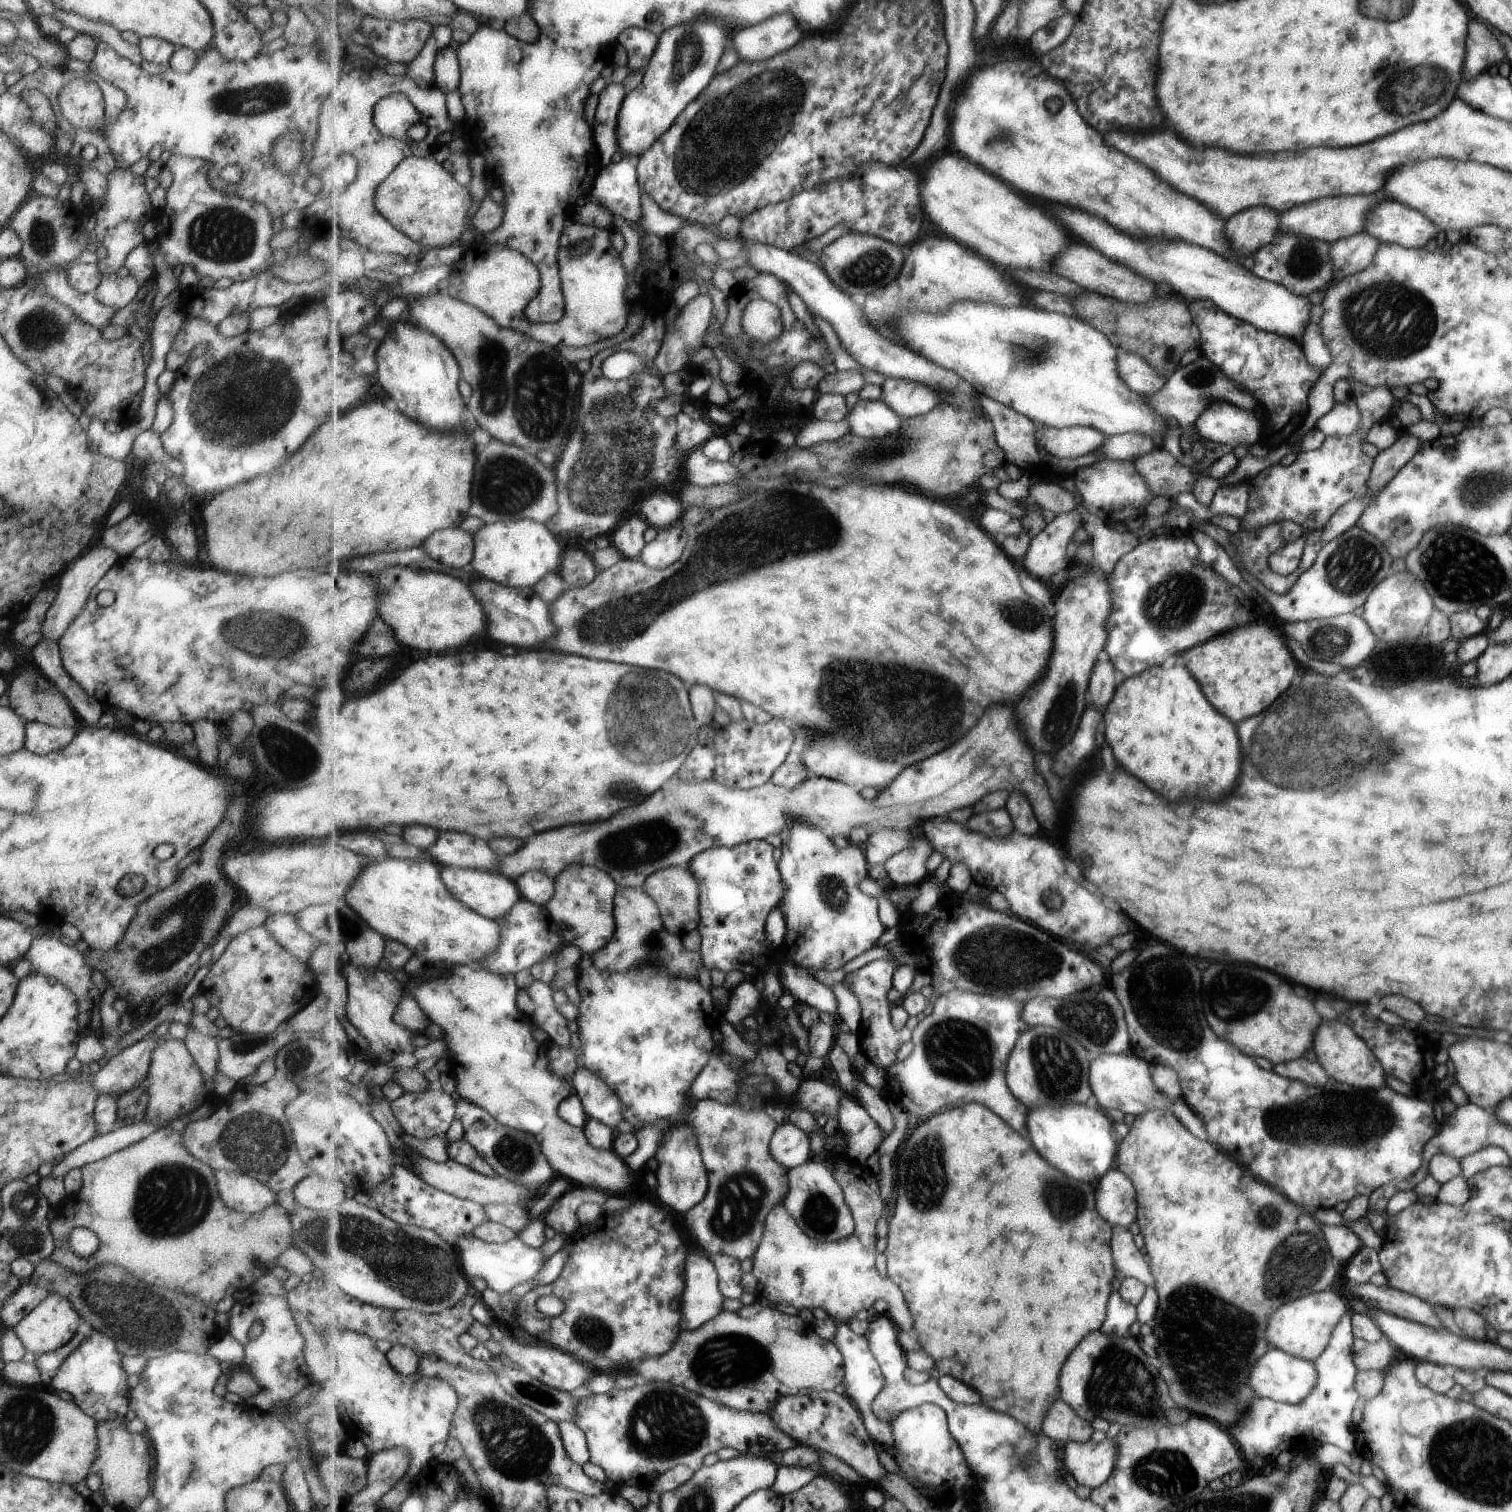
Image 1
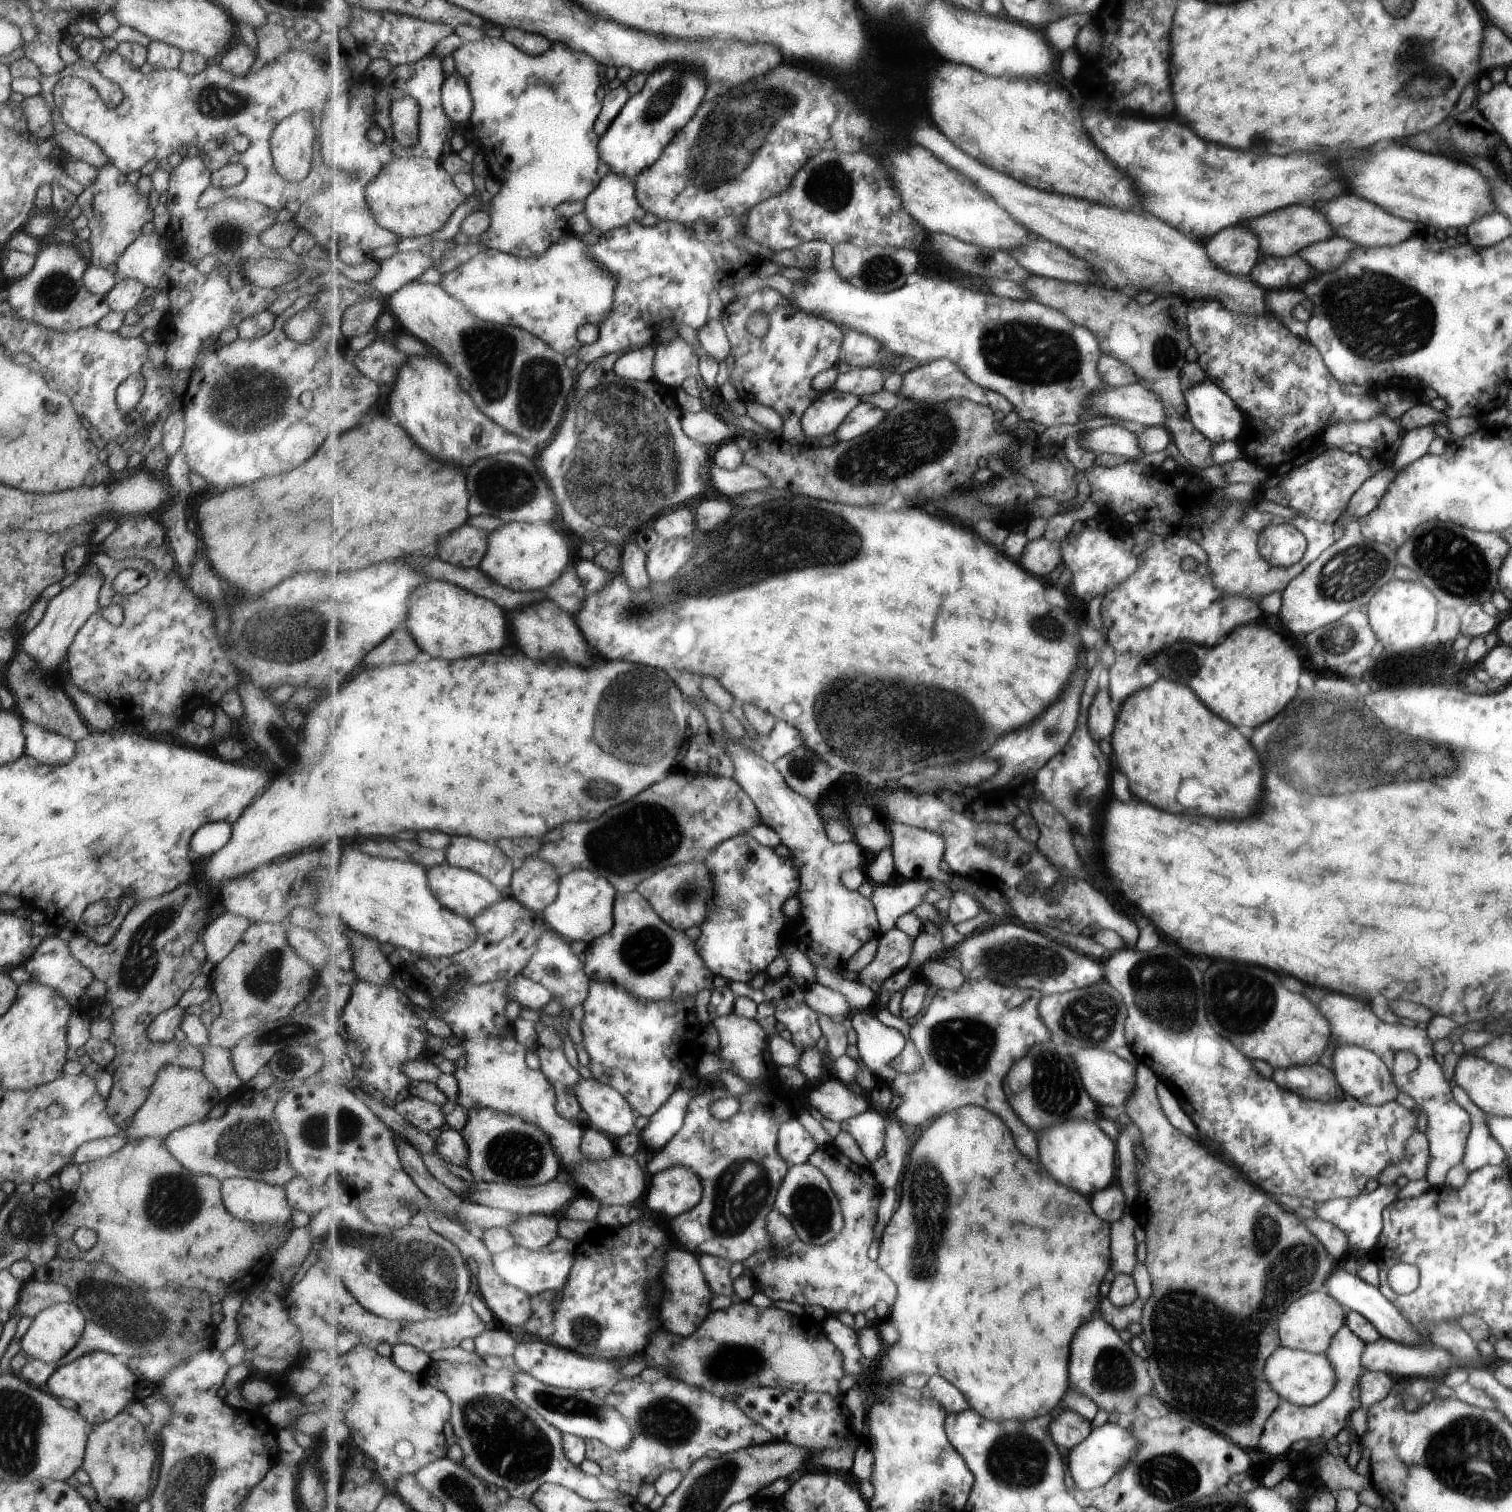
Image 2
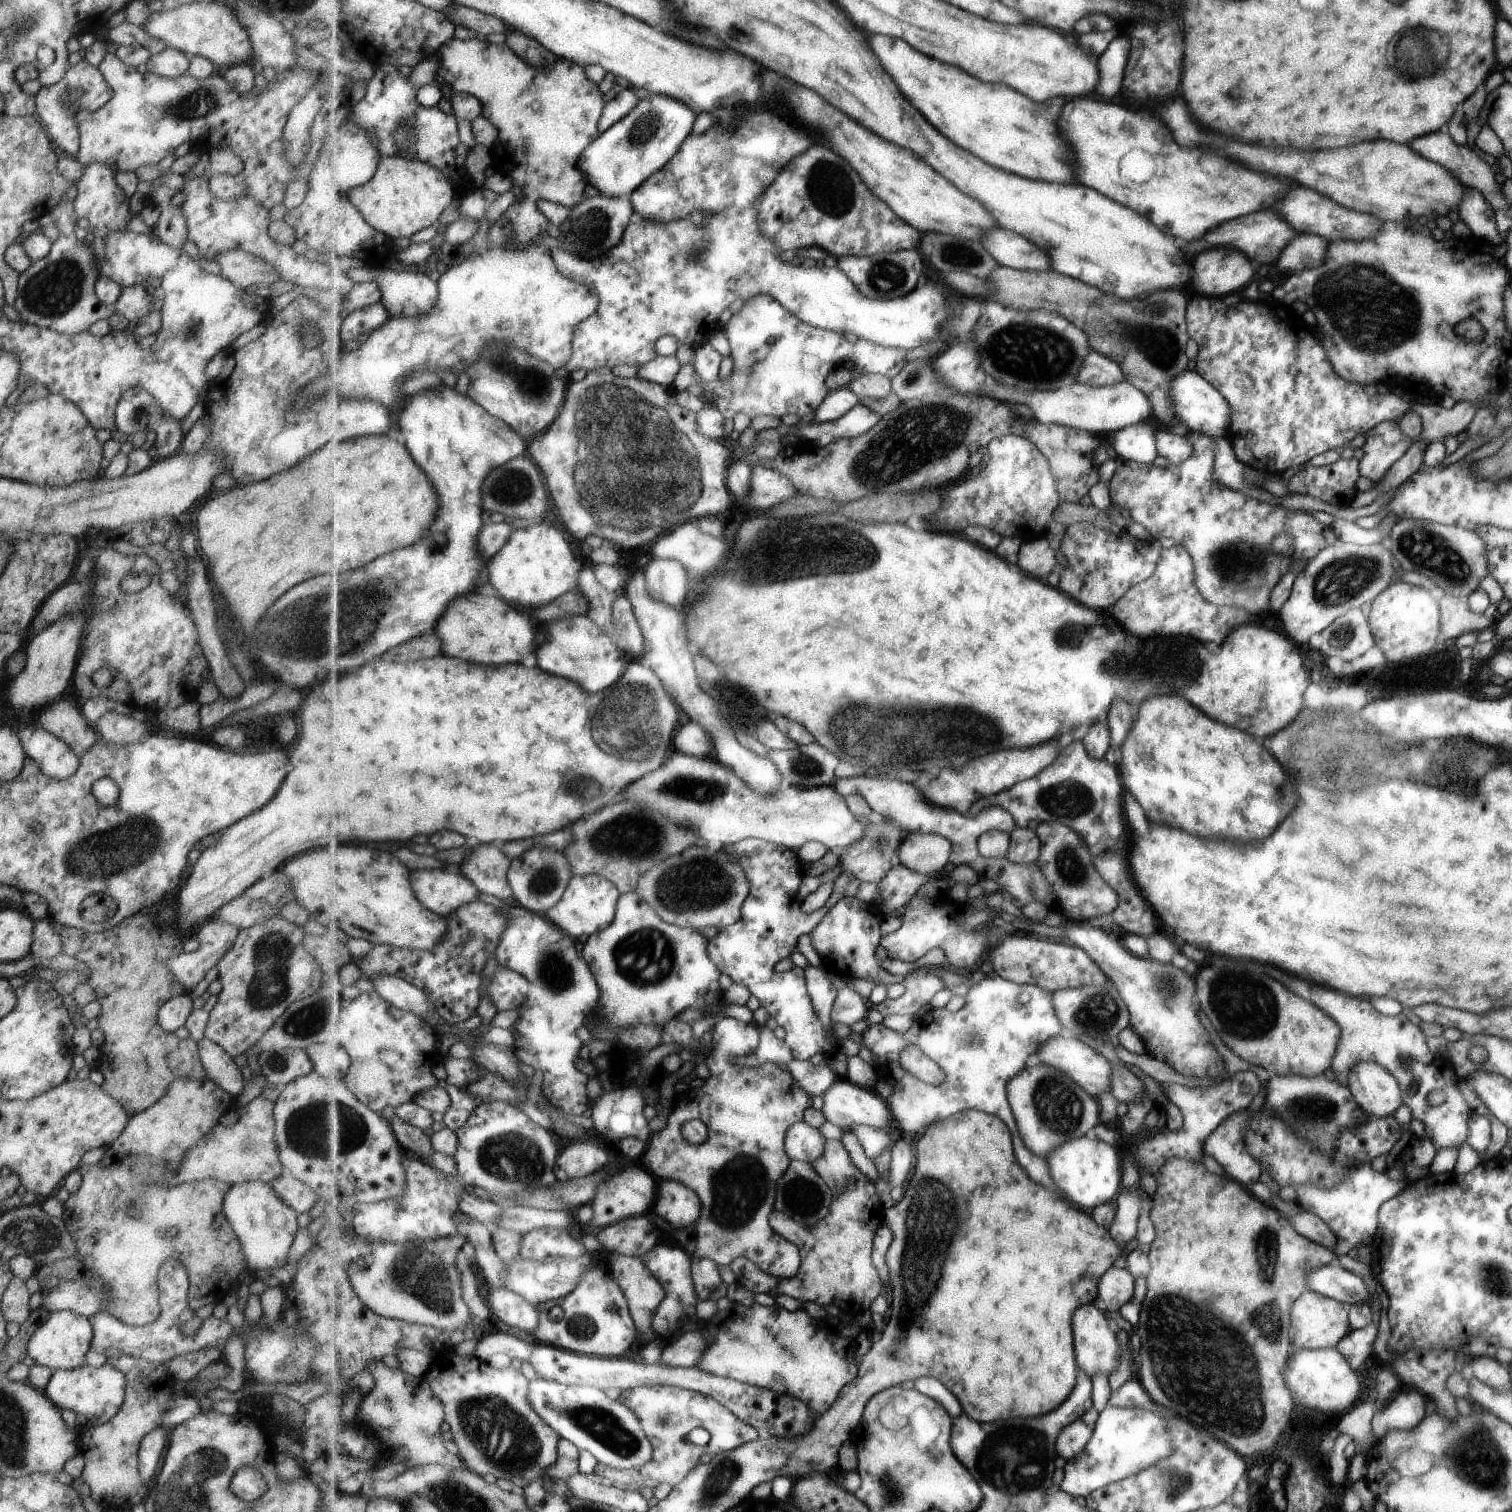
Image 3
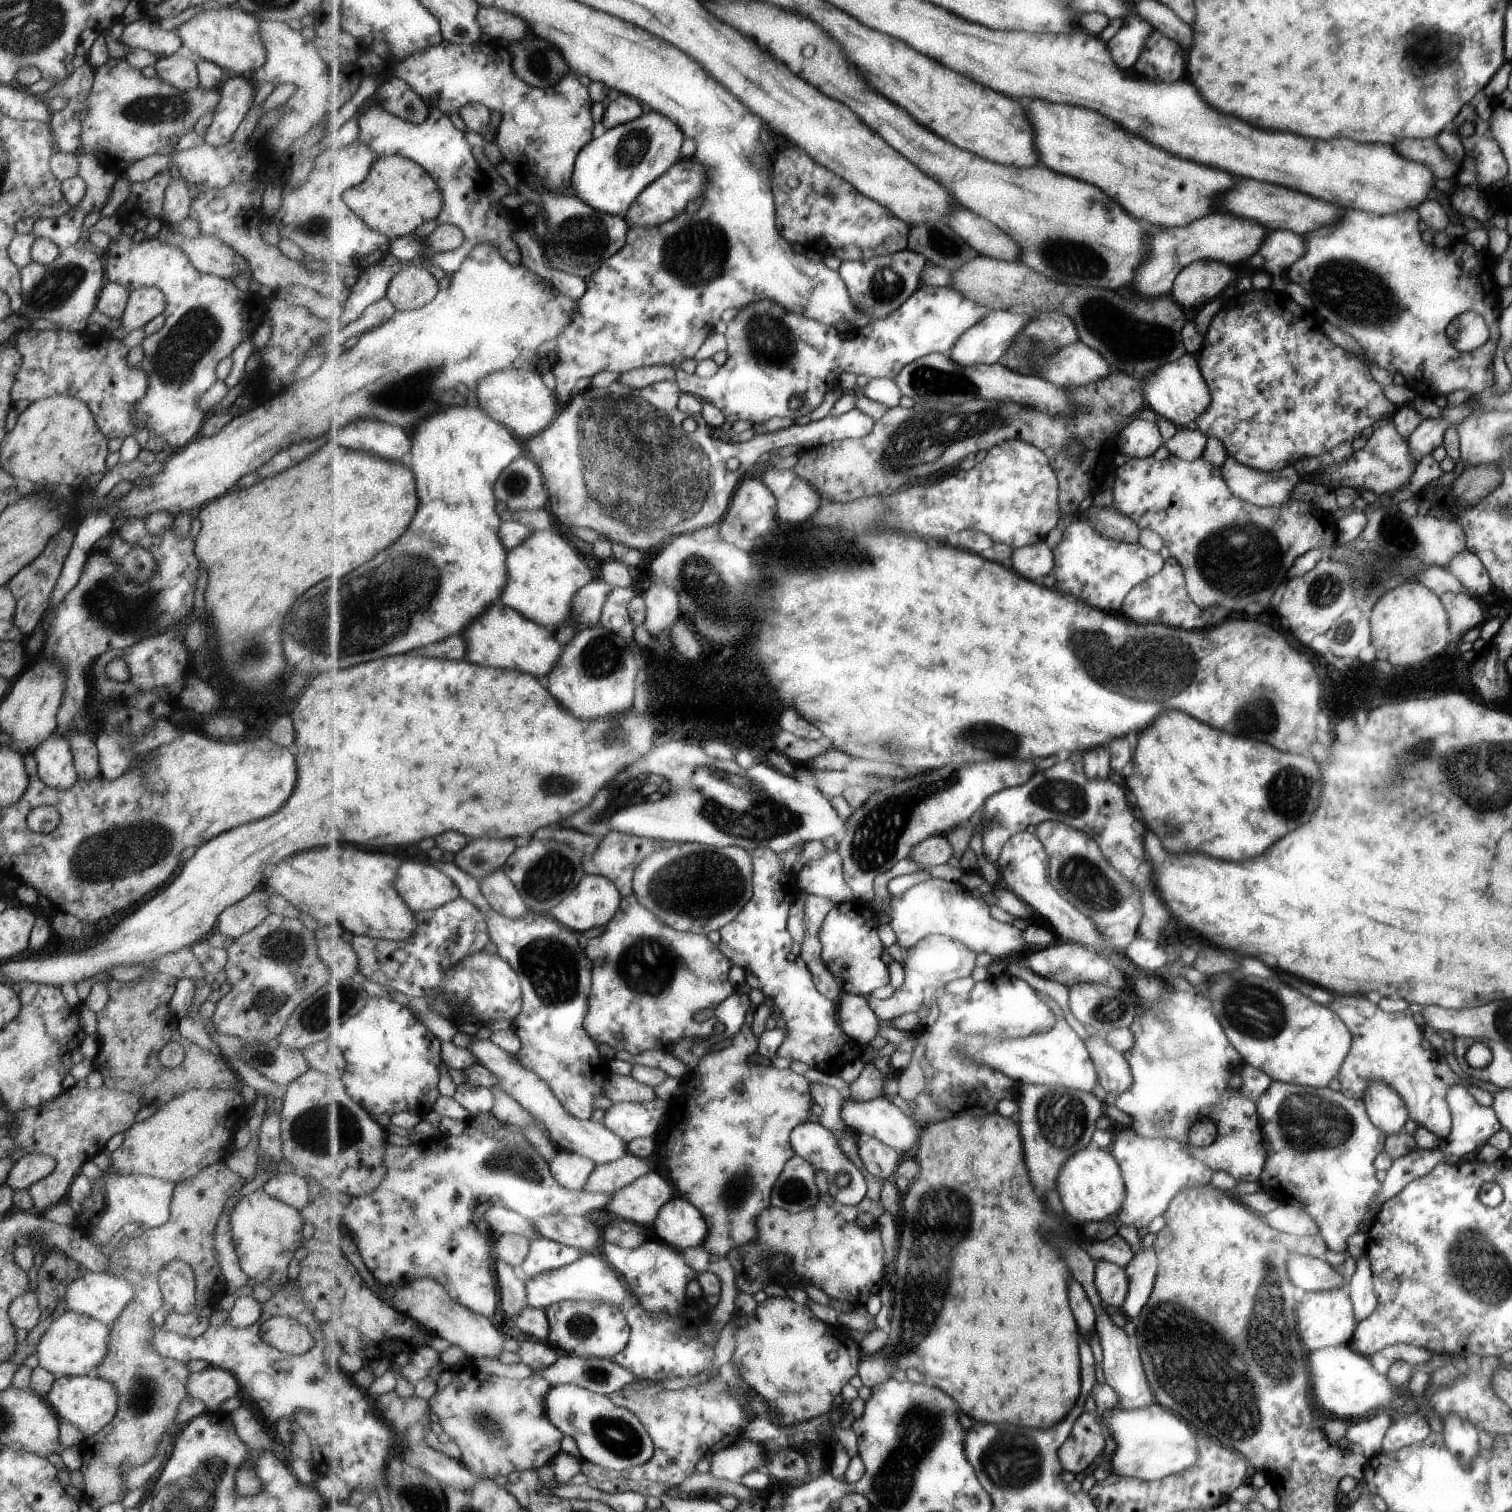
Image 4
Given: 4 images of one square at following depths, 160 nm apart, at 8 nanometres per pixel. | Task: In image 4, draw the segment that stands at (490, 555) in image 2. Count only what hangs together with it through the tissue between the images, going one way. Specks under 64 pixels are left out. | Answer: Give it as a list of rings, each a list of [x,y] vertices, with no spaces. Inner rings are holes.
[[[553,528],[532,532],[525,542],[508,552],[508,583],[500,601],[531,620],[555,629],[561,626],[561,622],[571,618],[570,606],[576,592],[593,580],[593,570],[587,561],[585,555],[575,550]]]

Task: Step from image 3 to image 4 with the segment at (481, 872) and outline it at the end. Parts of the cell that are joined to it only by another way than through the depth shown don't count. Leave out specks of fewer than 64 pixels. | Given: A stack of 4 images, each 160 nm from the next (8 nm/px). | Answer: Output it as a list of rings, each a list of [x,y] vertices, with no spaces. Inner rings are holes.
[[[503,868],[483,877],[480,885],[490,905],[501,914],[512,919],[530,915],[530,908],[517,890],[516,884]]]

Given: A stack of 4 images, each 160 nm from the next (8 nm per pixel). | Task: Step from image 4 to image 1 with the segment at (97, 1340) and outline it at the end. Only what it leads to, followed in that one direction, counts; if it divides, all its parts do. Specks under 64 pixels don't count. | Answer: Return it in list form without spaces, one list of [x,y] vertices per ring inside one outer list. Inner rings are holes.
[[[49,1293],[12,1329],[27,1351],[31,1352],[31,1354],[40,1355],[51,1352],[58,1346],[65,1344],[75,1334],[75,1329],[79,1324],[79,1317],[68,1299],[62,1297],[59,1293]]]

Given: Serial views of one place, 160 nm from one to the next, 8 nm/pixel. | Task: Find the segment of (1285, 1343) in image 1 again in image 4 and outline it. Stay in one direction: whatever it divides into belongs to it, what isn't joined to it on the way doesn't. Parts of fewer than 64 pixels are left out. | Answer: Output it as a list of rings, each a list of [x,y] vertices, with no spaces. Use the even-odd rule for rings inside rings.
[[[1329,1289],[1326,1291],[1303,1291],[1299,1293],[1297,1304],[1297,1328],[1299,1340],[1307,1351],[1323,1347],[1348,1344],[1356,1330],[1356,1319],[1352,1309],[1352,1299],[1346,1289]]]

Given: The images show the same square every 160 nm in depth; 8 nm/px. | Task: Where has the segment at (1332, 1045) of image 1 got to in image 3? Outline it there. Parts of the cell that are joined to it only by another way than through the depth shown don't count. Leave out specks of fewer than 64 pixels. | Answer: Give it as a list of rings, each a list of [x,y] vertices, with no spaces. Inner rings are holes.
[[[1359,1061],[1348,1070],[1346,1084],[1356,1103],[1367,1115],[1387,1116],[1403,1098],[1398,1081],[1386,1068],[1375,1061]]]

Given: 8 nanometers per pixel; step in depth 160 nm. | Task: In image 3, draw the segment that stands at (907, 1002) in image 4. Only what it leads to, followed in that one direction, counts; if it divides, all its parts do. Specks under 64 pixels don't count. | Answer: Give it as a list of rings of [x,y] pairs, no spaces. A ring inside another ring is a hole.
[[[928,967],[915,969],[905,976],[903,982],[907,987],[903,996],[883,1001],[871,1008],[881,1012],[885,1019],[903,1018],[906,1015],[914,1015],[919,1012],[921,1006],[931,1002],[933,994],[946,988],[945,981],[931,974]]]

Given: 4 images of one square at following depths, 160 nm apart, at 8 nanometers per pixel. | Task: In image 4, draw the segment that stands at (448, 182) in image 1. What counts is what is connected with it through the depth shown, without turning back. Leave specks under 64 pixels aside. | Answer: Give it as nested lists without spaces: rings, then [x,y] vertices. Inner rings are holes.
[[[401,155],[380,157],[373,165],[368,179],[364,183],[348,188],[344,192],[344,201],[353,209],[375,232],[388,236],[390,240],[411,235],[413,230],[430,220],[438,220],[444,210],[444,194],[438,182],[417,161]]]

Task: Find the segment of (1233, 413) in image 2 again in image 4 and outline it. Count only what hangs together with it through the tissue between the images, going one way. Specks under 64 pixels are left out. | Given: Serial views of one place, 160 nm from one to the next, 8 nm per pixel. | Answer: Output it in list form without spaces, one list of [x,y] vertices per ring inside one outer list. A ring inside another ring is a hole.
[[[1187,352],[1172,363],[1152,371],[1152,374],[1143,380],[1142,392],[1145,407],[1153,411],[1158,418],[1170,420],[1177,427],[1186,427],[1212,403],[1211,390],[1201,376],[1199,365],[1193,355]]]

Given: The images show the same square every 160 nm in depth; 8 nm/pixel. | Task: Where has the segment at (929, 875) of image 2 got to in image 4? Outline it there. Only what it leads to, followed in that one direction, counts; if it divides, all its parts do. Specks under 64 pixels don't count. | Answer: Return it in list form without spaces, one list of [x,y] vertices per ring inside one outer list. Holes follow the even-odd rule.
[[[933,835],[920,842],[910,852],[910,858],[926,868],[944,865],[955,856],[953,845],[946,835]]]

